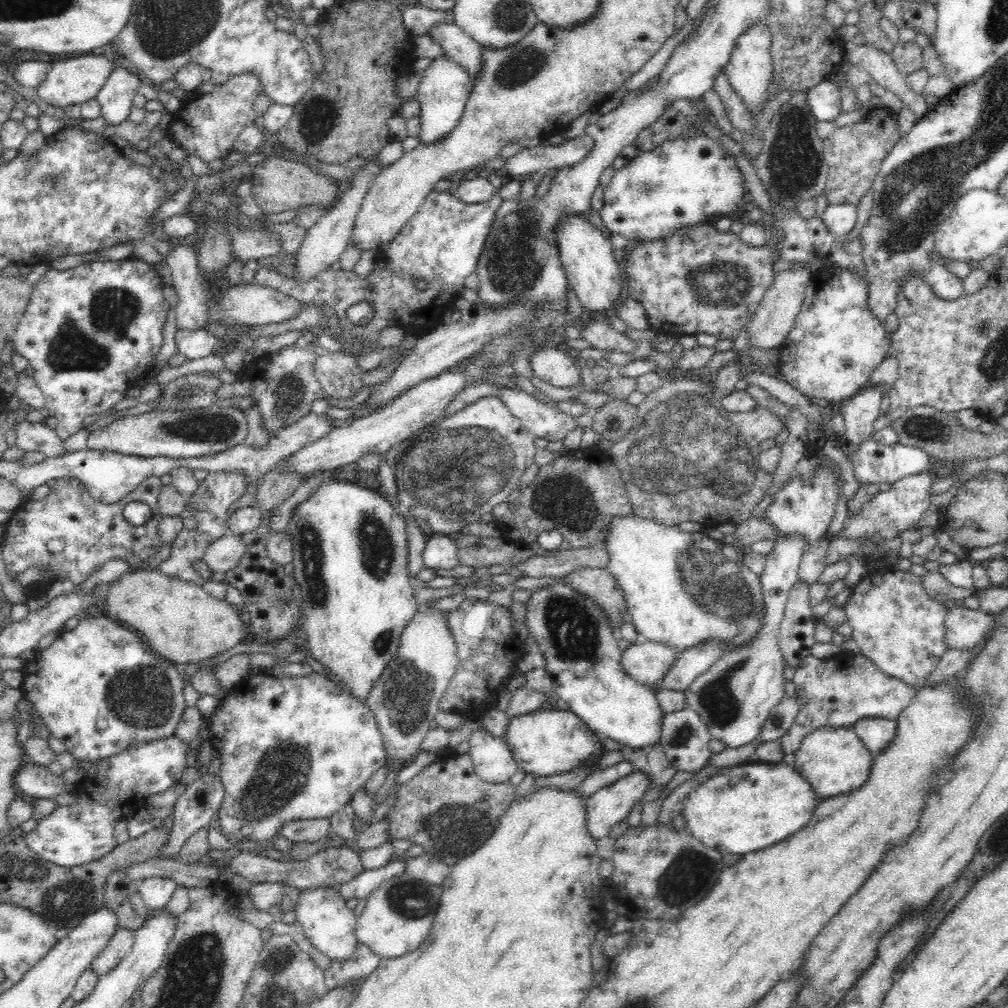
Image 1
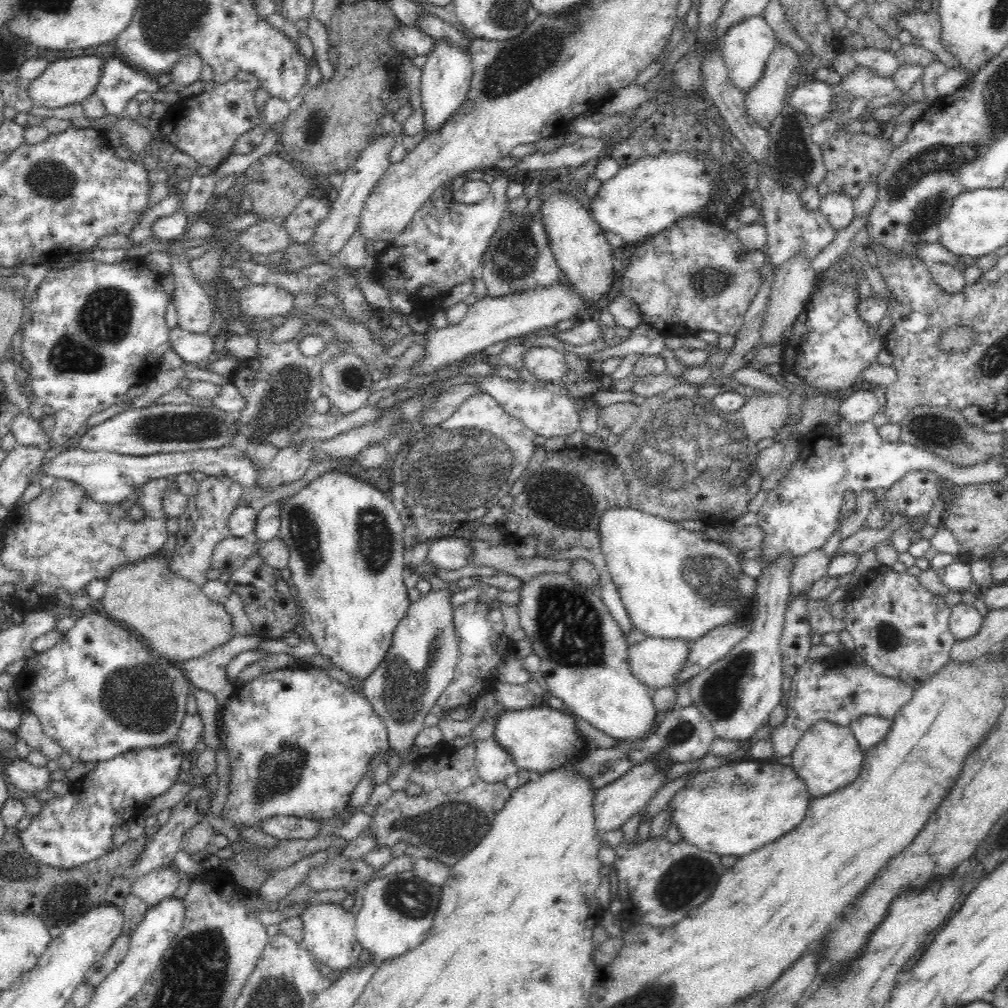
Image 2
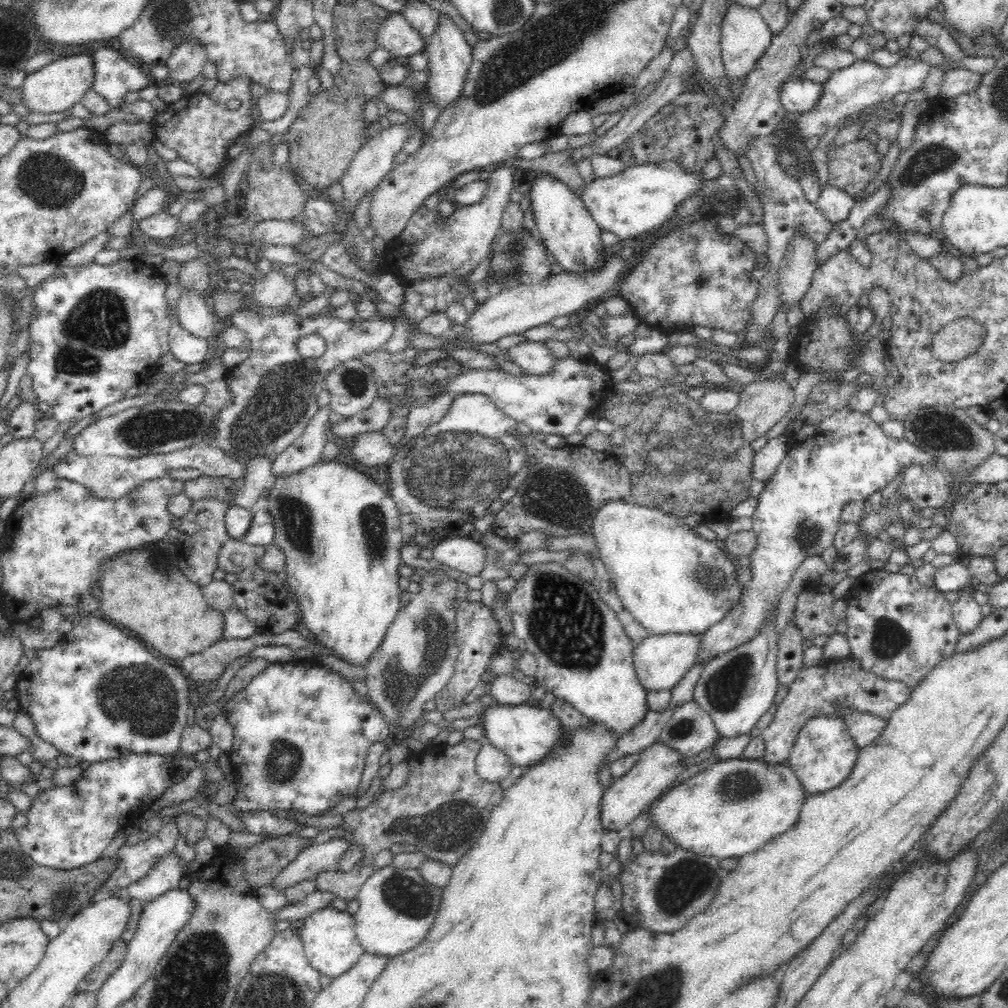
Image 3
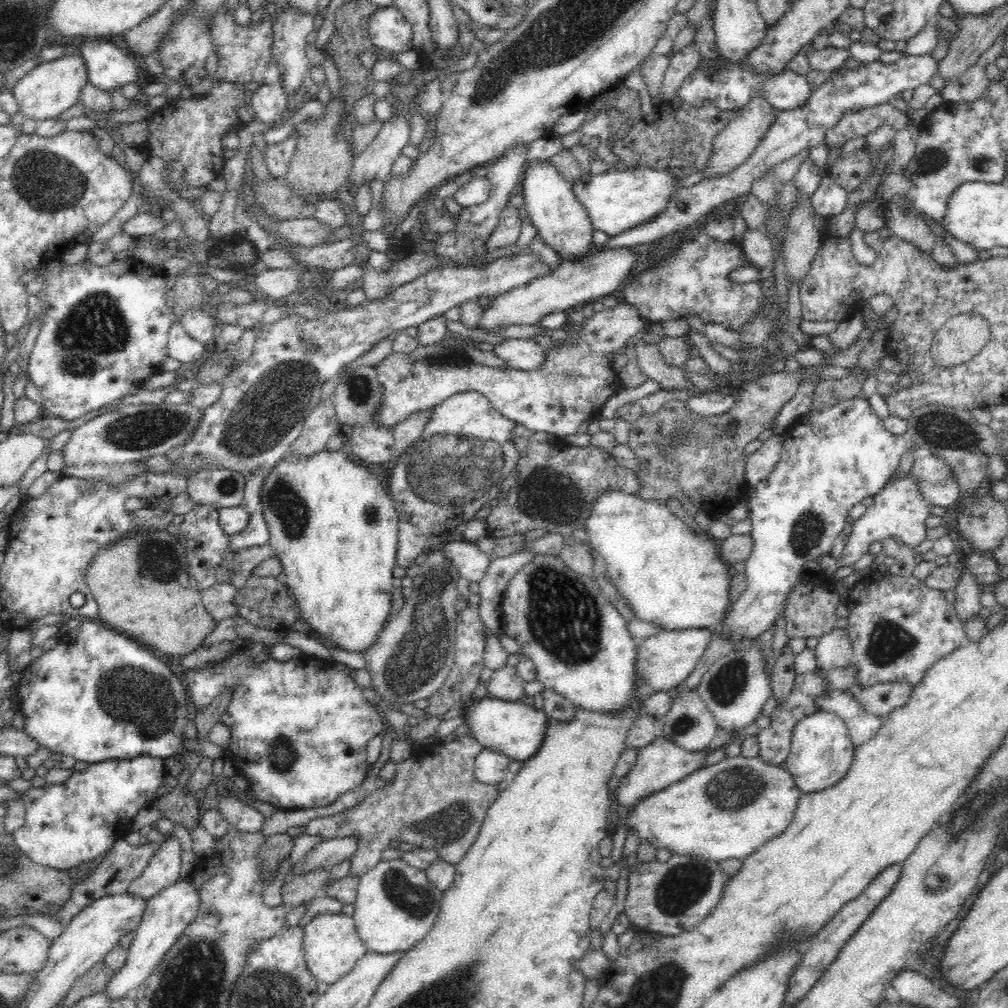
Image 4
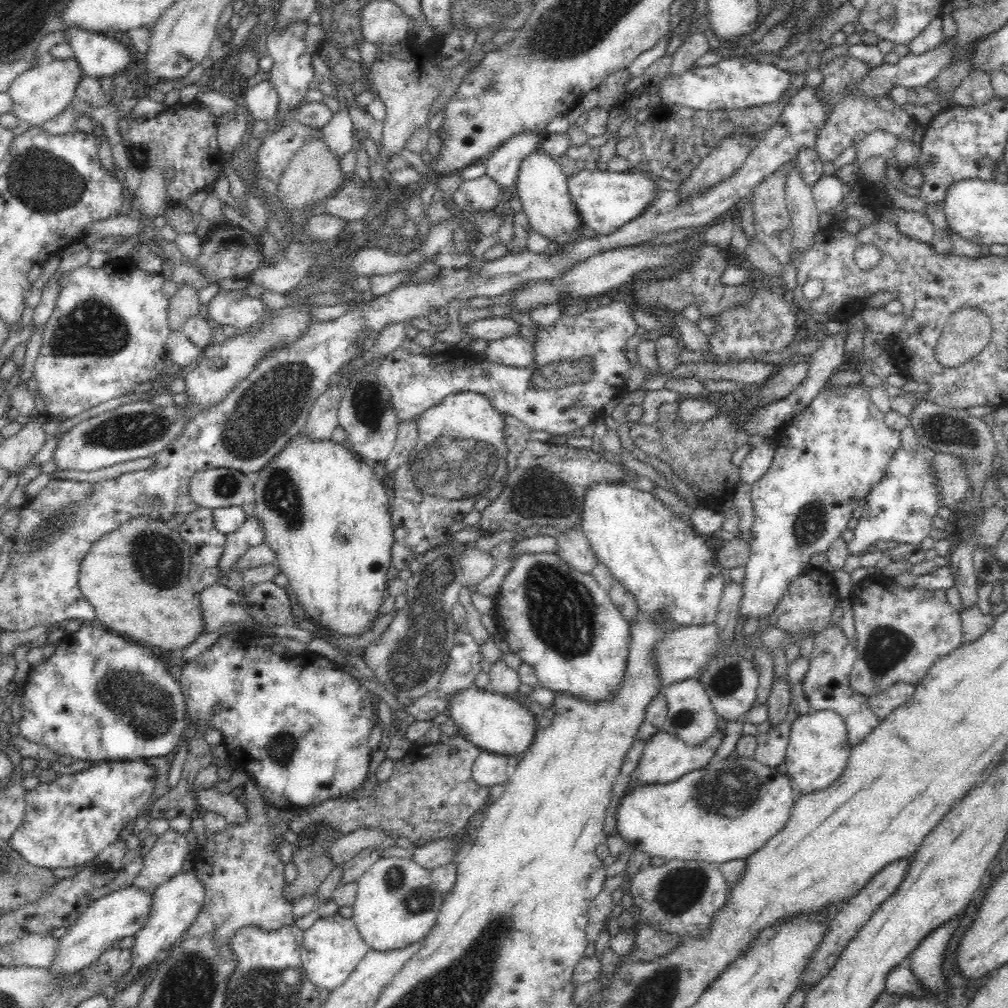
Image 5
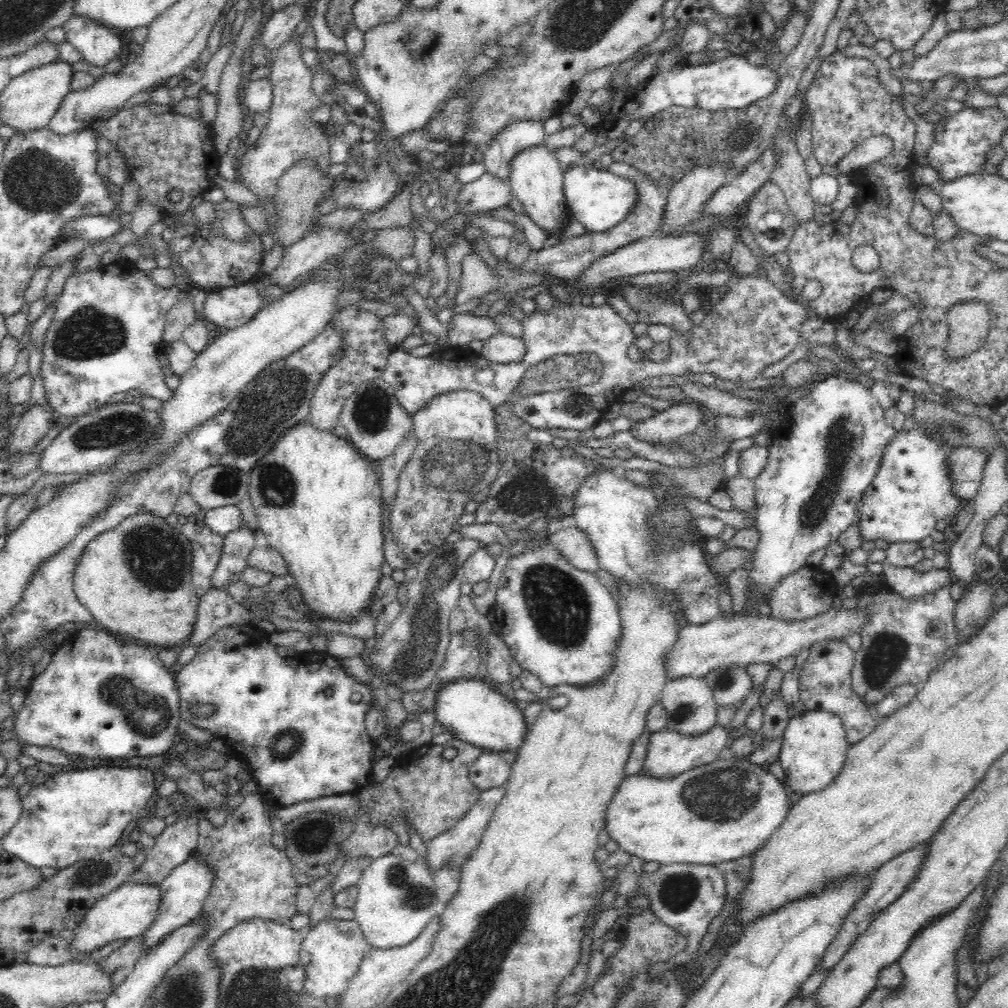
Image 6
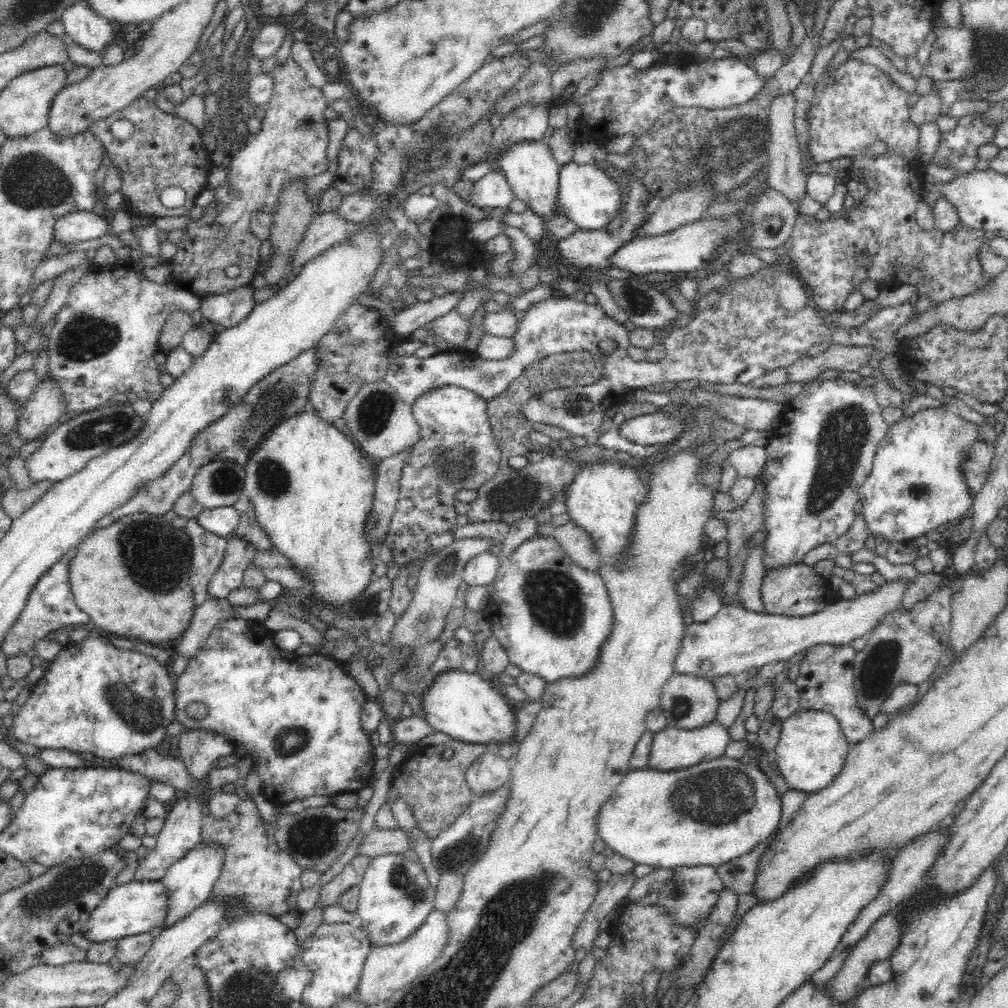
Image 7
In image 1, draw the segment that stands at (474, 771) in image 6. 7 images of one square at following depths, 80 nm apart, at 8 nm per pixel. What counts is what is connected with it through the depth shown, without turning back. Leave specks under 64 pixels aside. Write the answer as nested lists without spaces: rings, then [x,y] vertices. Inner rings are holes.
[[[481,728],[472,733],[469,745],[473,768],[482,780],[502,783],[518,771],[504,738],[488,735]]]

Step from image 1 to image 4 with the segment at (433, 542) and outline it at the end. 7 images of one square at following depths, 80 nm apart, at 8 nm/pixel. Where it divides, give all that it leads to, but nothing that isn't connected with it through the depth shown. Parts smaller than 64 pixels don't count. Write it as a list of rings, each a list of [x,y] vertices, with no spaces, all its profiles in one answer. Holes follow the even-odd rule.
[[[453,541],[442,544],[443,551],[459,570],[463,578],[470,583],[479,583],[494,557],[486,555],[478,548],[475,541]]]

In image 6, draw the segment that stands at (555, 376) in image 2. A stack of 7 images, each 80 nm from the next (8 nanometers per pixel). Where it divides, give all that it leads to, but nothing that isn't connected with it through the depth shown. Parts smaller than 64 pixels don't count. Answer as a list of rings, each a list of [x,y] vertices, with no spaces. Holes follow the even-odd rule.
[[[496,334],[484,341],[480,354],[488,361],[499,364],[521,362],[526,353],[525,345],[521,338],[506,334]]]

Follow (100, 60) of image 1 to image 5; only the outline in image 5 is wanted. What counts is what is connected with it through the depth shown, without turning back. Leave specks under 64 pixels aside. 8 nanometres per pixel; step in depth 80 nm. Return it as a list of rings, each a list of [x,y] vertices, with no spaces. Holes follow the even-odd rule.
[[[50,58],[39,62],[17,76],[8,86],[6,93],[12,99],[12,106],[8,112],[12,113],[18,121],[28,123],[32,128],[42,127],[45,122],[60,114],[66,106],[70,106],[70,102],[76,99],[76,84],[83,74],[77,59]]]

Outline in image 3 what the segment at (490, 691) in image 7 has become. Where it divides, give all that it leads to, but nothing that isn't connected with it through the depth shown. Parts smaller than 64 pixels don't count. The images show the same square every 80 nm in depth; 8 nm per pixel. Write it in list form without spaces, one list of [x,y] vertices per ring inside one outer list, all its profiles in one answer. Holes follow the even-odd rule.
[[[493,702],[484,708],[478,725],[482,728],[481,735],[484,742],[494,745],[507,754],[514,765],[525,768],[548,756],[556,746],[556,742],[560,742],[565,728],[550,709],[542,706],[532,707],[524,703],[496,704]]]

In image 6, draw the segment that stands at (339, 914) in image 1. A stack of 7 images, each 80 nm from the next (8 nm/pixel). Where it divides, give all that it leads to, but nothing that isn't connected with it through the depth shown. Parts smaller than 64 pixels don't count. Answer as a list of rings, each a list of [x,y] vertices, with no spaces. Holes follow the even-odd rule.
[[[324,919],[313,929],[304,933],[300,950],[301,964],[306,966],[304,992],[320,1000],[330,997],[340,998],[358,972],[362,960],[373,947],[366,940],[360,925],[354,919]]]

